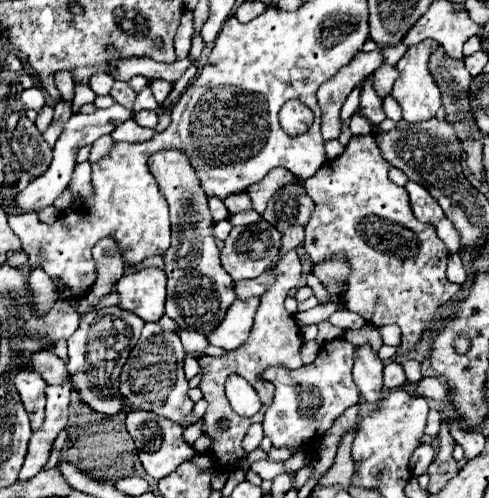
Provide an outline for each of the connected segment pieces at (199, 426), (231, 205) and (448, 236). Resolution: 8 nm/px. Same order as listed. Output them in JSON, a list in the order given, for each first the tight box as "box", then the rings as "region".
[{"box":[184,419,204,445],"region":[[[198,419],[198,421],[192,423],[190,427],[186,427],[186,429],[184,429],[184,437],[186,437],[186,441],[192,445],[192,443],[202,435],[202,429],[204,429],[204,419]]]},{"box":[224,193,252,213],"region":[[[236,193],[230,195],[228,199],[224,199],[224,205],[228,207],[228,211],[234,213],[242,213],[242,211],[250,211],[252,209],[252,199],[246,193]]]},{"box":[436,217,460,253],"region":[[[446,217],[436,223],[436,233],[446,243],[446,249],[450,253],[458,253],[458,249],[460,249],[460,237],[458,237],[458,231],[452,227],[452,223]]]}]

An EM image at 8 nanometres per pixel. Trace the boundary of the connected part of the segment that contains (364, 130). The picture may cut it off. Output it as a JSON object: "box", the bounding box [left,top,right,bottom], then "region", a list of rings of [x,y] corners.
{"box":[349,113,372,135],"region":[[[356,113],[352,116],[349,128],[354,135],[365,135],[369,134],[372,131],[372,126],[369,121],[362,117],[362,115],[357,115]]]}

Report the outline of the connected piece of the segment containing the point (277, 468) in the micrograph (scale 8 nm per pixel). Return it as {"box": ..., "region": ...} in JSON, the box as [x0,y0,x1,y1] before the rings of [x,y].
{"box":[250,459,284,479],"region":[[[262,459],[262,461],[256,461],[250,465],[252,471],[256,471],[262,479],[274,479],[276,475],[284,473],[284,463],[274,463],[274,461],[268,461],[268,459]]]}

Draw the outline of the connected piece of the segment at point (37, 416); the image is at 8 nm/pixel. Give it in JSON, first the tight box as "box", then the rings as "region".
{"box":[14,369,46,431],"region":[[[24,369],[14,377],[16,389],[22,397],[22,403],[32,421],[32,431],[38,431],[44,423],[44,407],[46,407],[46,383],[38,371]]]}

